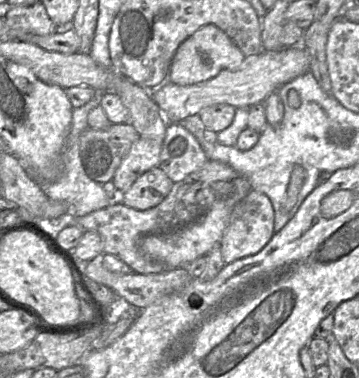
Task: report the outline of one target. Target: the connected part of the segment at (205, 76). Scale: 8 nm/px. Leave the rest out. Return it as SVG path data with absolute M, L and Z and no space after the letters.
M207 24L178 46L170 64L168 80L181 86L197 84L217 76L222 70L238 69L244 59L244 54L224 31Z

